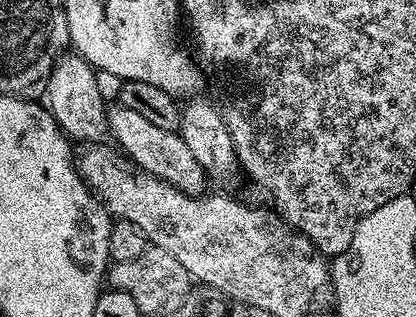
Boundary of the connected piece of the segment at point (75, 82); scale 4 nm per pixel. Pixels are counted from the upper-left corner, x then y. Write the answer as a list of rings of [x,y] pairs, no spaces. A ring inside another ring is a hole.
[[[76,53],[62,55],[49,78],[49,112],[70,140],[82,139],[82,144],[85,145],[101,145],[110,138],[107,102],[105,103],[105,95],[97,84],[97,78],[99,75],[95,68]]]

